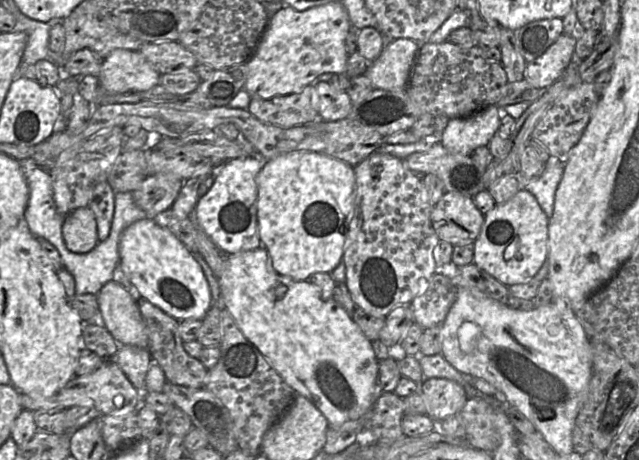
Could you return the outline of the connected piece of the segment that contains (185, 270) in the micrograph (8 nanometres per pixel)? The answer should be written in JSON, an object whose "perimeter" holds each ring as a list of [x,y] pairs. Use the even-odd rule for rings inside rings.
{"perimeter":[[[148,217],[132,223],[121,235],[119,258],[122,269],[138,296],[145,298],[177,320],[203,319],[207,314],[211,307],[211,293],[203,270],[191,252],[167,226],[162,226]]]}

